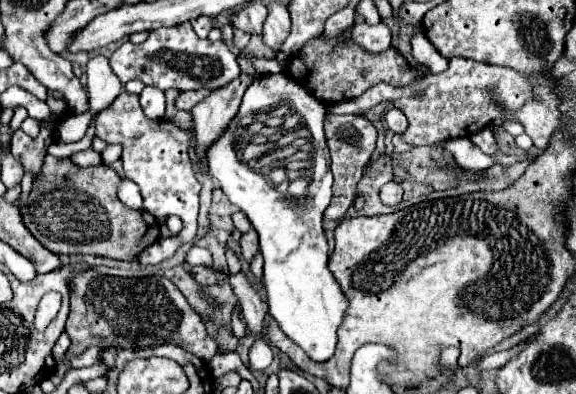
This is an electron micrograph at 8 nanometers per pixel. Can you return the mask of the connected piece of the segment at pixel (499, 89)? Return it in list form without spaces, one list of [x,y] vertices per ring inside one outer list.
[[[453,58],[447,72],[443,74],[425,74],[423,78],[417,78],[409,86],[401,88],[391,84],[375,84],[355,100],[329,106],[329,112],[363,114],[379,102],[393,102],[393,106],[405,112],[409,120],[409,128],[407,132],[403,132],[403,140],[409,146],[431,146],[437,140],[471,136],[483,130],[483,126],[489,126],[495,118],[505,118],[501,114],[503,108],[513,112],[519,110],[519,106],[527,98],[531,98],[531,82],[527,82],[527,78],[523,78],[519,72],[503,66],[481,64],[467,58]]]

